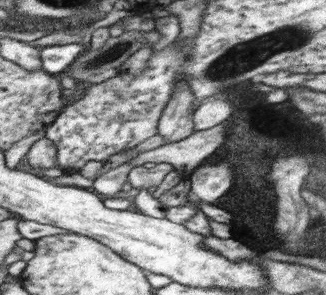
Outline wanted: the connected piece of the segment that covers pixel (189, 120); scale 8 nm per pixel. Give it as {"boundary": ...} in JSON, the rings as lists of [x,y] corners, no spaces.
{"boundary":[[[180,77],[177,82],[176,92],[159,120],[159,134],[166,139],[165,144],[184,140],[195,132],[196,96],[184,77]]]}

